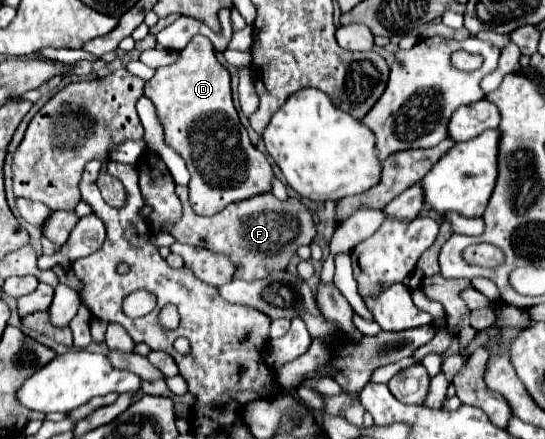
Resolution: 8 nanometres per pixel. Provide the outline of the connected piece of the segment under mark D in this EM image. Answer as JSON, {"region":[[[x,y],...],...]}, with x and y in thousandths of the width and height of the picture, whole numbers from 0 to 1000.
{"region":[[[360,80],[345,107],[330,116],[330,130],[323,144],[286,157],[286,171],[268,189],[264,216],[283,235],[290,271],[301,289],[301,321],[308,335],[316,335],[323,349],[334,353],[334,362],[345,376],[345,390],[352,399],[345,431],[349,431],[349,467],[363,490],[393,490],[407,481],[415,467],[459,453],[466,444],[495,440],[499,435],[499,380],[484,349],[477,349],[455,317],[451,294],[444,289],[437,257],[426,235],[422,216],[422,166],[400,144],[393,107],[385,89],[374,80]]]}

